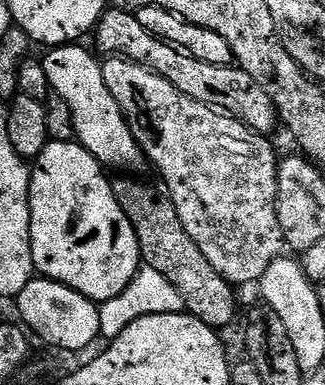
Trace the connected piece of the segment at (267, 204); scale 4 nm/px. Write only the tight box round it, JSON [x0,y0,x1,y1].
[101,56,283,288]

